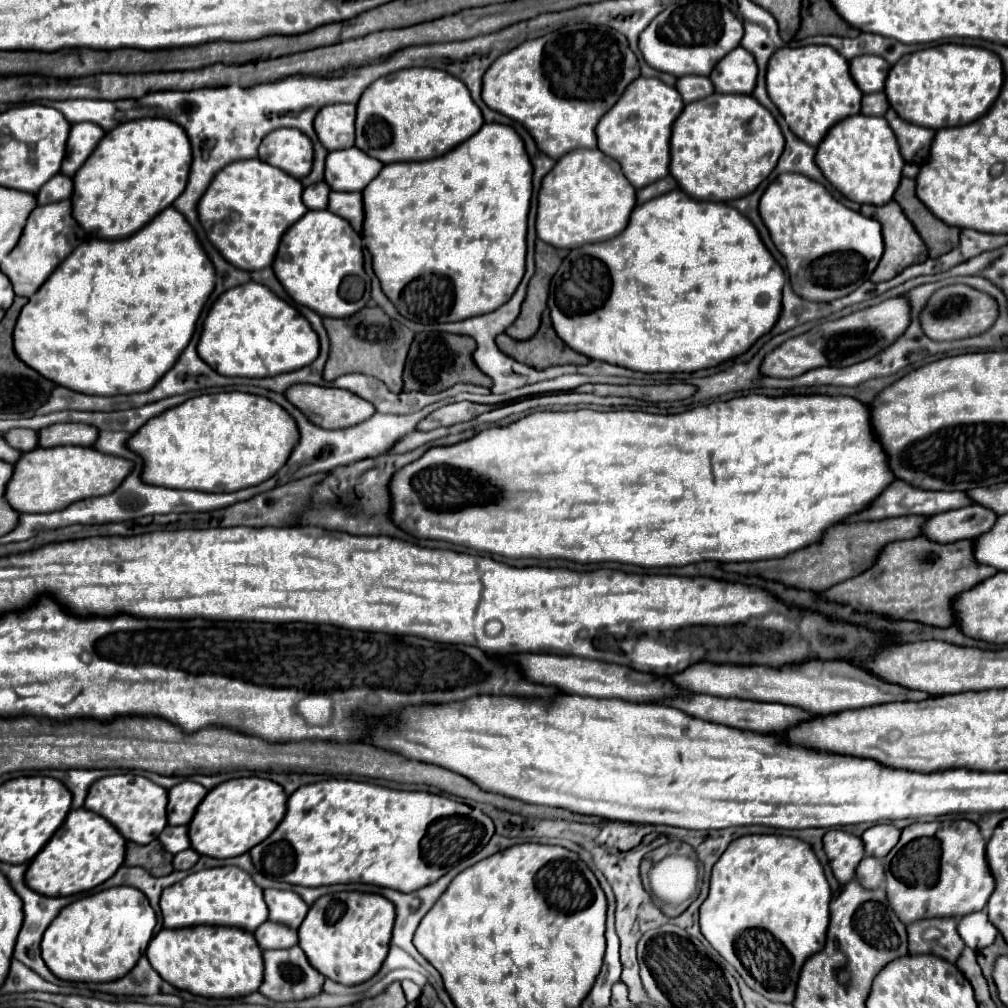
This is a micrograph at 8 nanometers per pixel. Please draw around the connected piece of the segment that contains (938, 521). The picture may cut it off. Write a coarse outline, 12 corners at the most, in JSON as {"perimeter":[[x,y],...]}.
{"perimeter":[[981,504],[935,514],[931,540],[957,542],[993,528],[997,514]]}

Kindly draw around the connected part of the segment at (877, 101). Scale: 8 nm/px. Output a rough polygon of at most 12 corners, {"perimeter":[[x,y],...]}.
{"perimeter":[[883,92],[863,96],[865,116],[885,116],[889,100]]}

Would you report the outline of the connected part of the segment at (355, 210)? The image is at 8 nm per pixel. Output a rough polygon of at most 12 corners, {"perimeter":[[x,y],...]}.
{"perimeter":[[331,192],[329,212],[363,230],[361,192]]}

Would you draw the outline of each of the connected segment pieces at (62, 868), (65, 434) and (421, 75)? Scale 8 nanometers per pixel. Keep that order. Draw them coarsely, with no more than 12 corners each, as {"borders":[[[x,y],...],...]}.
{"borders":[[[71,810],[29,862],[27,884],[71,896],[111,878],[125,840],[99,814]],[[53,424],[39,430],[39,446],[91,446],[89,424]],[[379,78],[355,146],[383,164],[447,154],[481,126],[459,78]]]}

